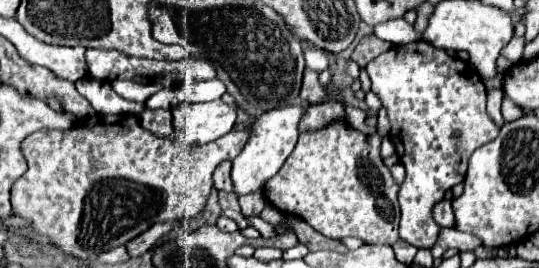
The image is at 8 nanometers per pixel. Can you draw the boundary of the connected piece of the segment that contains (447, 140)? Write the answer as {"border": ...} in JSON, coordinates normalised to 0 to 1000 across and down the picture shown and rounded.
{"border":[[[761,157],[753,172],[731,172],[727,187],[705,201],[679,246],[686,299],[690,299],[690,343],[701,351],[709,373],[709,396],[720,410],[724,440],[724,522],[735,545],[738,590],[746,619],[753,627],[753,664],[738,716],[742,754],[742,888],[772,925],[794,925],[801,933],[816,843],[801,813],[801,776],[824,739],[824,716],[842,701],[861,672],[868,590],[876,567],[924,500],[924,470],[902,418],[902,328],[894,291],[883,276],[883,261],[853,224],[835,216],[824,187],[809,187],[805,172],[794,172],[794,157]]]}

